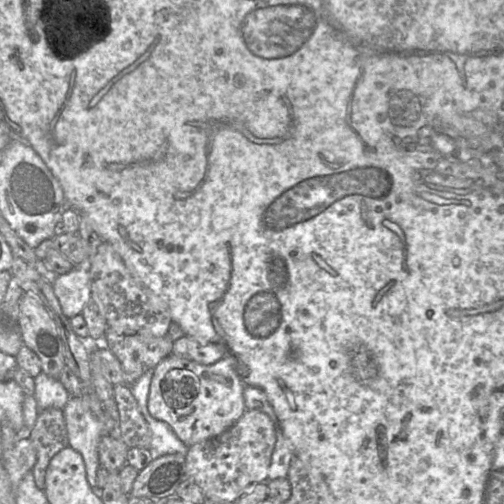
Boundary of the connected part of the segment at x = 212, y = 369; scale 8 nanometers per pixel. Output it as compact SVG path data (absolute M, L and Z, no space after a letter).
M171 353L154 368L148 397L148 410L154 418L167 423L187 447L192 447L219 436L243 415L246 411L243 398L244 388L245 385L238 376L230 356L225 356L212 365L203 365Z

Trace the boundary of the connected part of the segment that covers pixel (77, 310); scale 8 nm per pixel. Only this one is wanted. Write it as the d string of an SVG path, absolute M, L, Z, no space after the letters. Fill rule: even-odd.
M75 266L70 272L58 275L52 285L63 314L68 319L81 314L92 298L86 266Z

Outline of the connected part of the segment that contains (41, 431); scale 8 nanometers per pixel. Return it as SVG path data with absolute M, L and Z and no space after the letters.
M48 408L40 411L36 423L25 433L37 452L32 471L37 487L45 490L46 471L51 459L69 446L68 431L63 409Z

